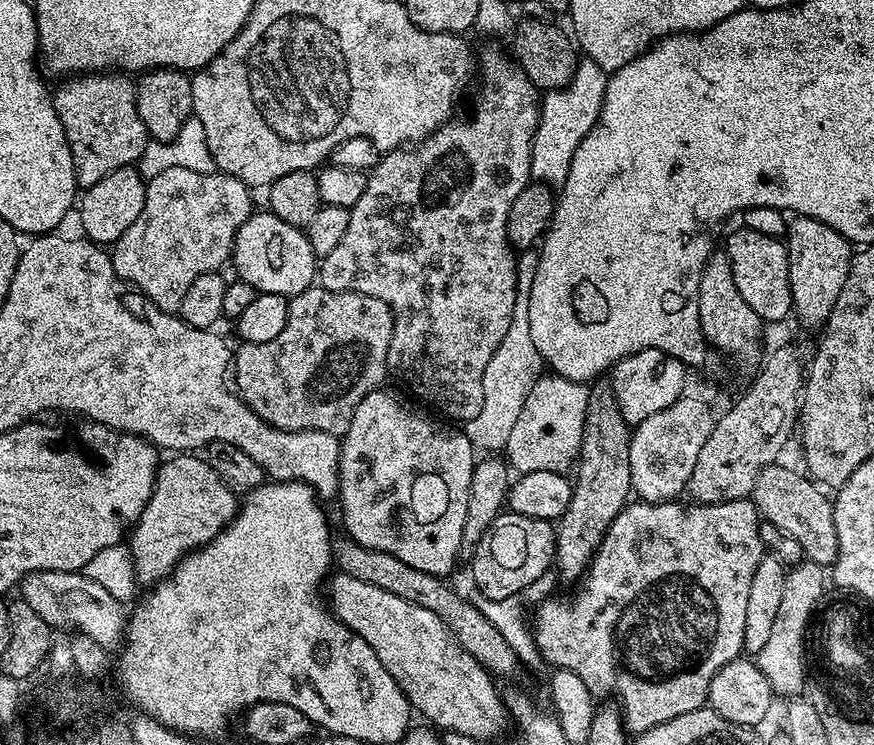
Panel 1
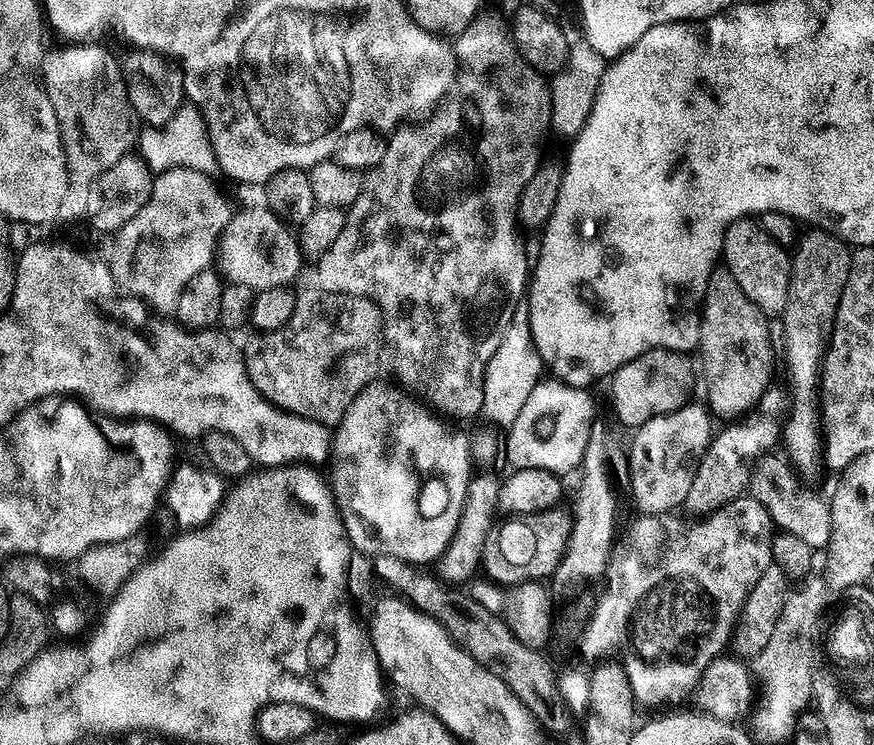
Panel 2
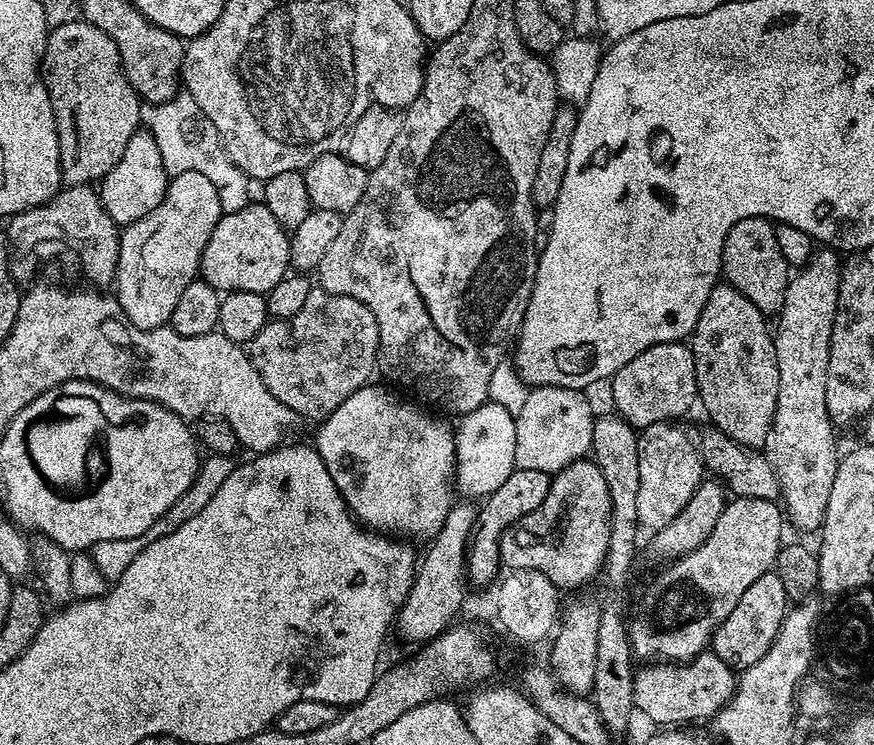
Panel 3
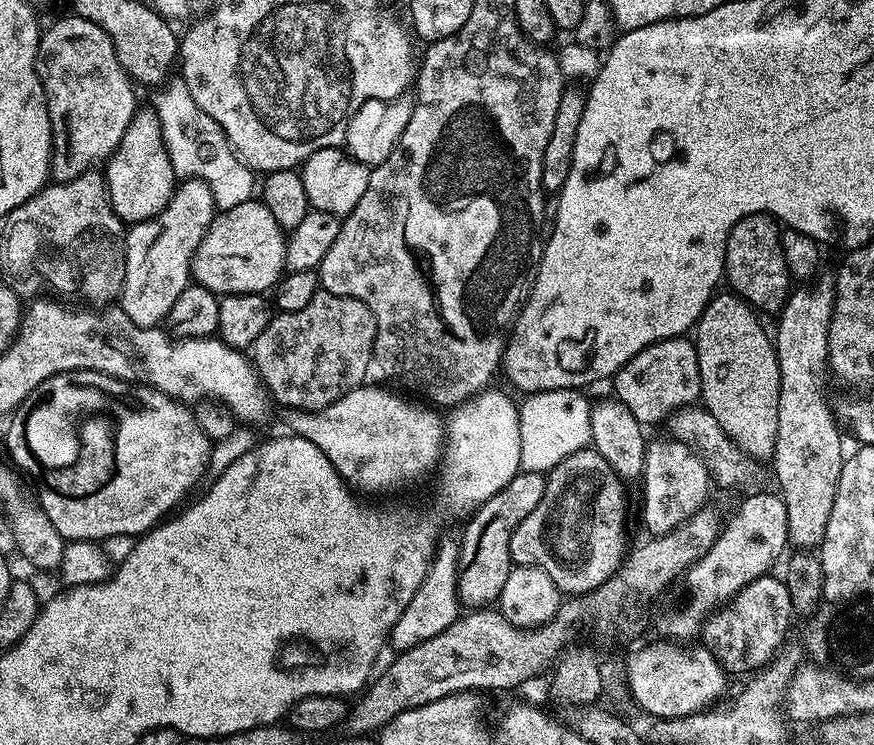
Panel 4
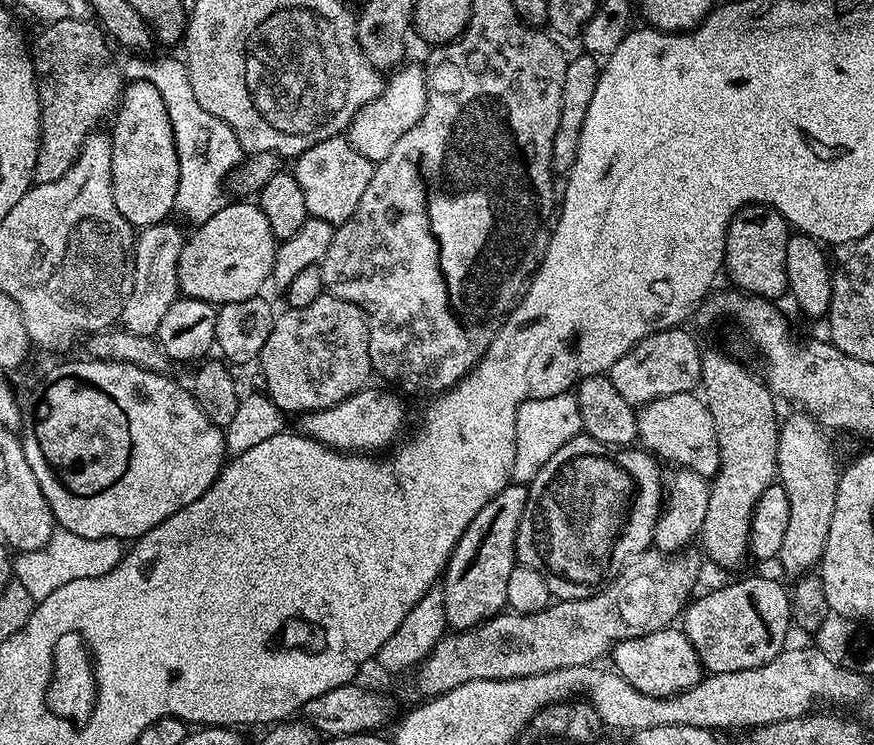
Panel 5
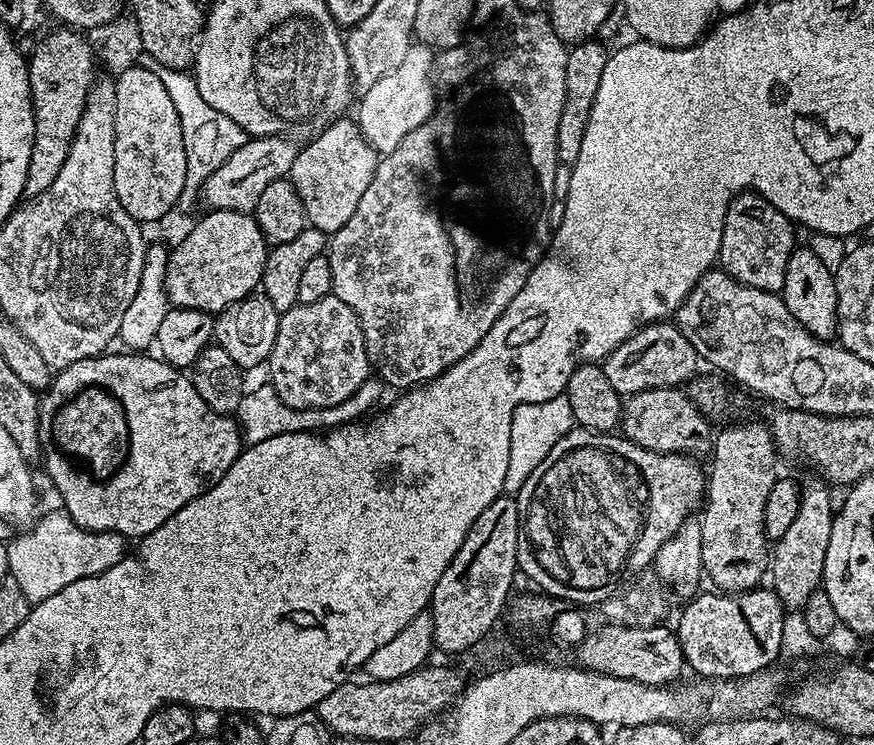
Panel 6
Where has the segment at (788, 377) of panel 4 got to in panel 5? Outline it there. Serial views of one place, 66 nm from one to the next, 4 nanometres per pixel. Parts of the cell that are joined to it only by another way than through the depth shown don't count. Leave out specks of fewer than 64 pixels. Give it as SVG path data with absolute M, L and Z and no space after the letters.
M796 410L788 421L780 424L776 470L778 482L790 502L790 518L782 534L778 564L788 572L811 573L824 559L841 473L841 469L836 468L836 456L827 435L829 433L816 423L816 417L803 410Z

